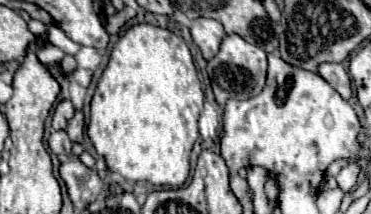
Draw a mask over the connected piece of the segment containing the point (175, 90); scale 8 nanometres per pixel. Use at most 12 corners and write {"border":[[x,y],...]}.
{"border":[[184,39],[114,45],[88,137],[110,171],[180,187],[204,92]]}

